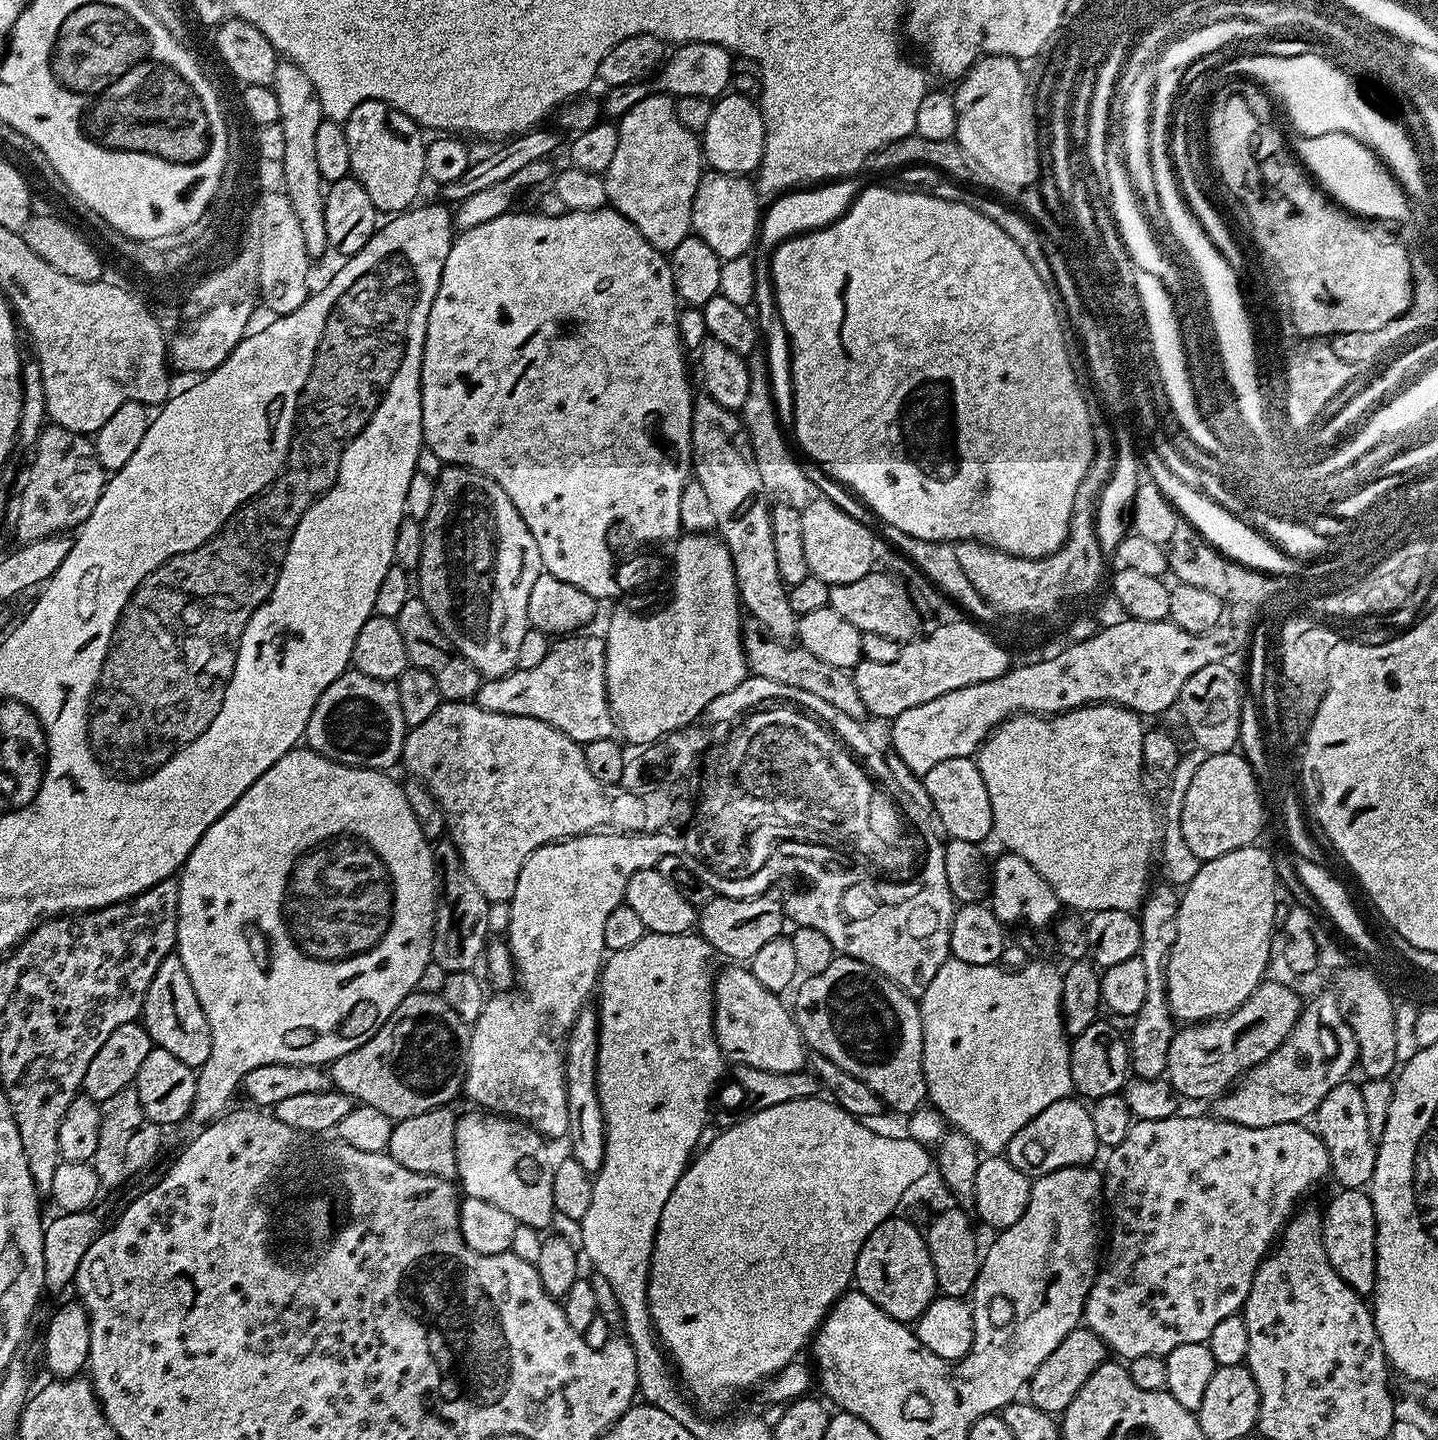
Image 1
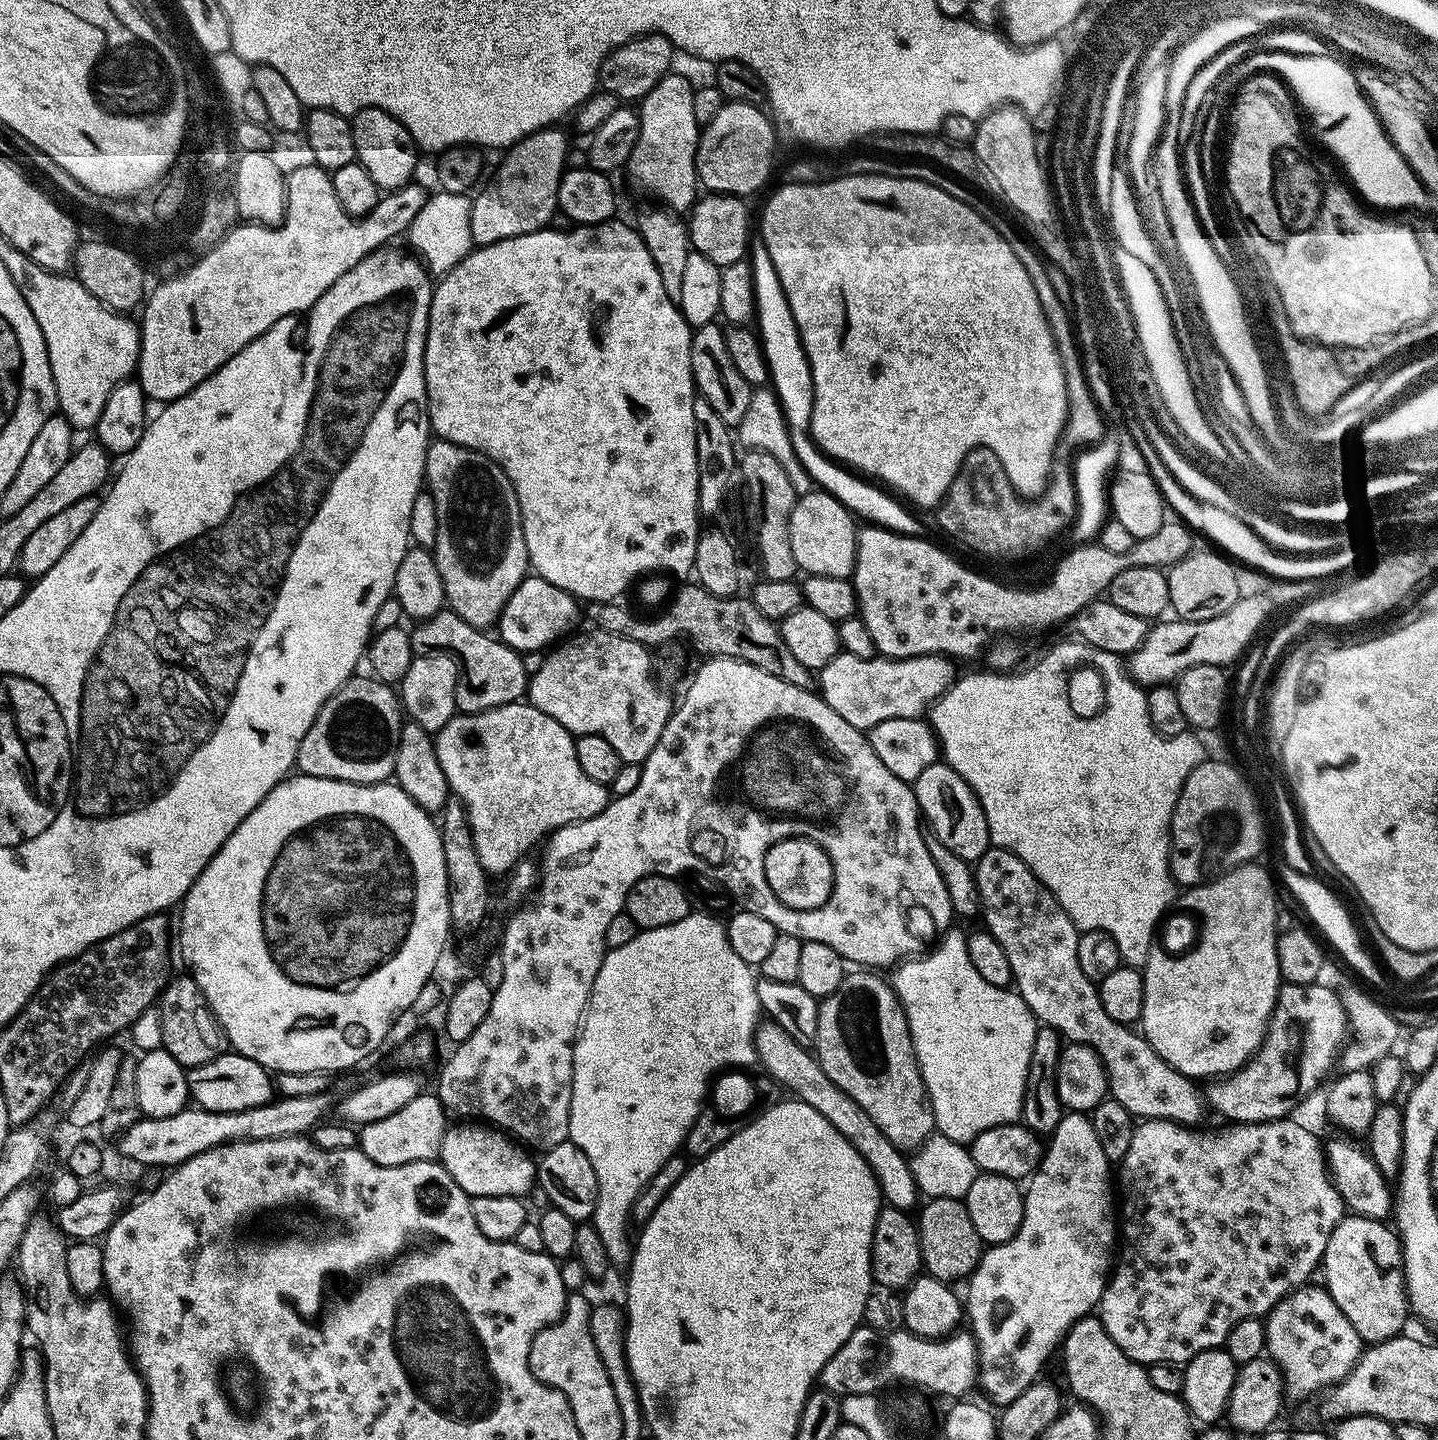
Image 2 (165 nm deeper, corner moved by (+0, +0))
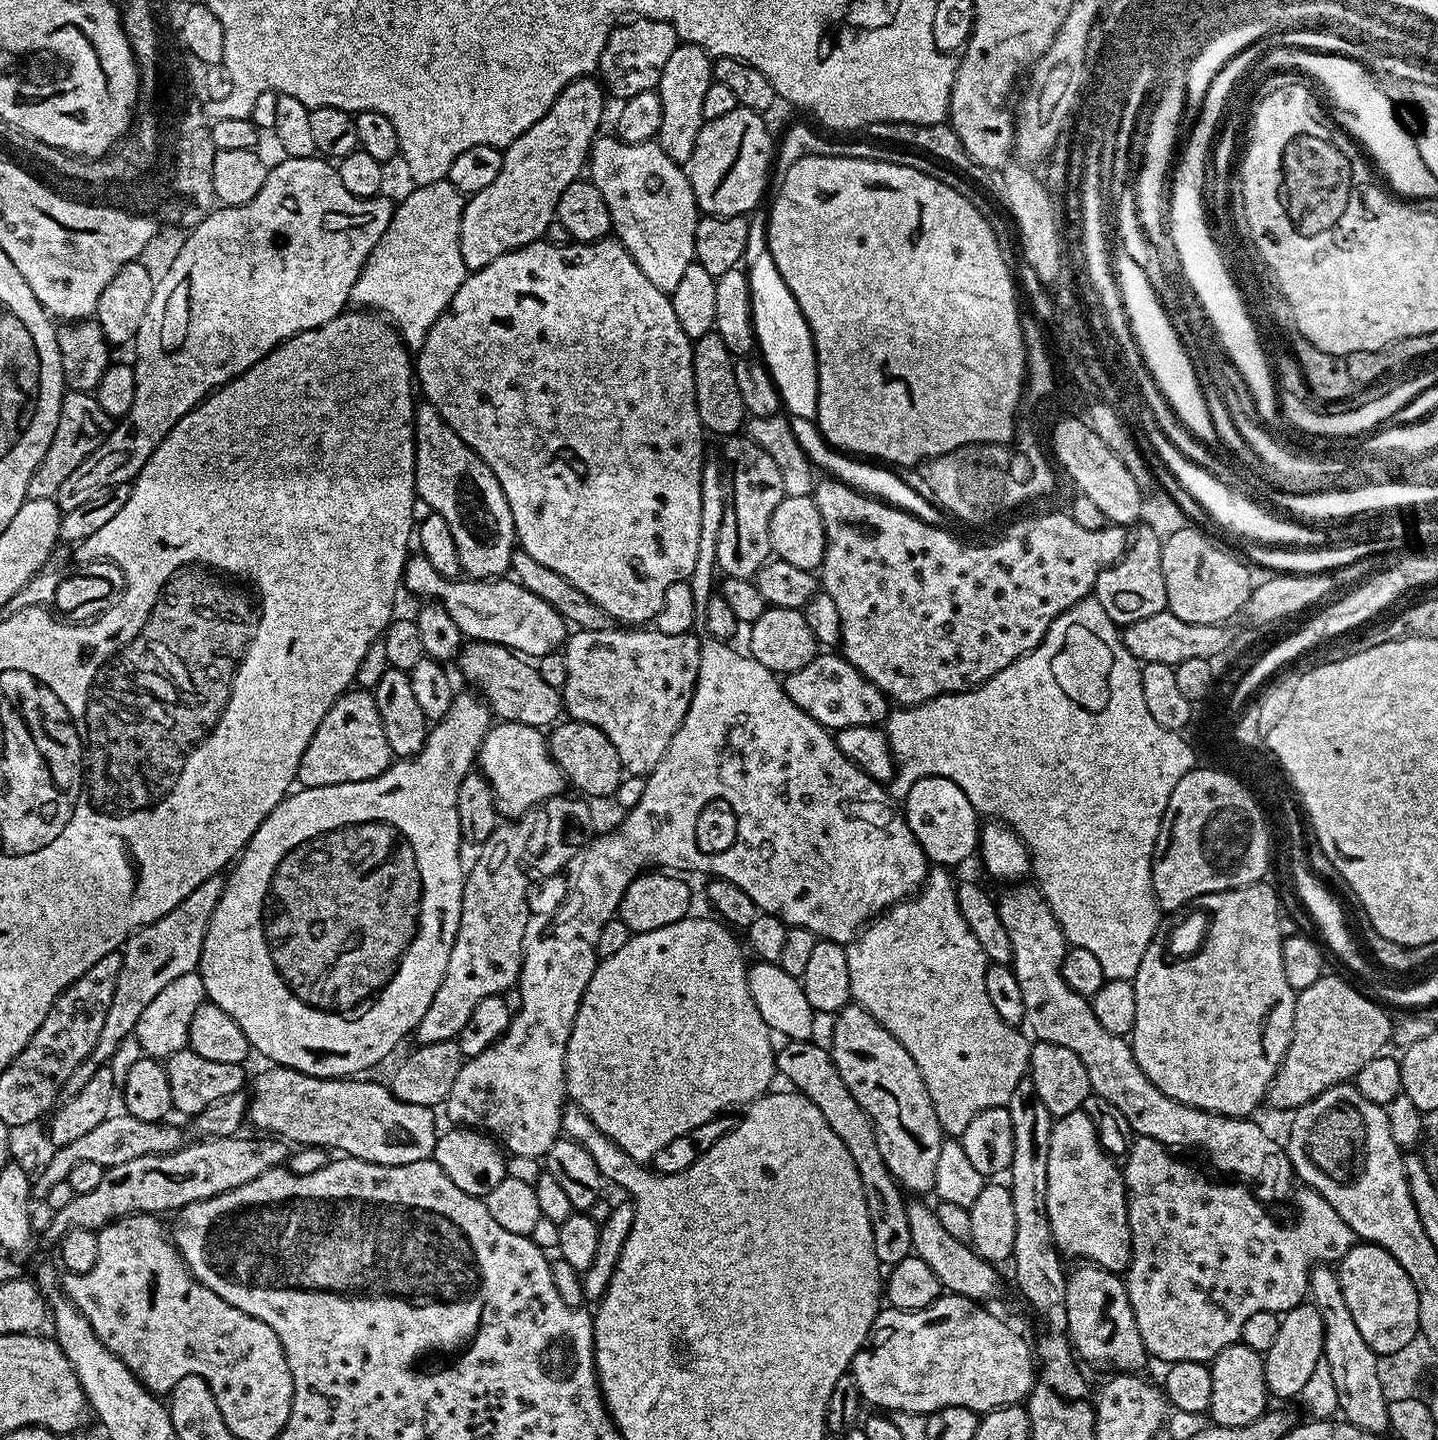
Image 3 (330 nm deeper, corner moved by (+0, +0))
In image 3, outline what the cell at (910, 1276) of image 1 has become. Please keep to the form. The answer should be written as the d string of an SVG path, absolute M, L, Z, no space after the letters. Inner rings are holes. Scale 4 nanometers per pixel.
M788 1040L776 1052L776 1071L789 1080L791 1087L805 1096L818 1110L822 1110L822 1118L842 1138L846 1150L850 1150L850 1158L854 1158L854 1166L862 1182L862 1194L866 1198L866 1214L870 1214L870 1230L874 1234L874 1254L881 1265L891 1266L902 1262L902 1258L913 1255L910 1242L910 1222L906 1222L905 1193L896 1180L888 1173L886 1162L882 1162L882 1154L878 1151L878 1138L872 1119L858 1106L854 1094L842 1082L842 1074L838 1074L836 1063L832 1060L831 1051L820 1044L809 1040Z

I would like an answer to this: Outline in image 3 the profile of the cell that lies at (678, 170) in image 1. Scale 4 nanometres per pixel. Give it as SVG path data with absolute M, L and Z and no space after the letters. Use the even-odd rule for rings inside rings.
M681 43L670 54L666 62L666 70L662 70L662 78L658 91L662 98L662 126L658 142L662 150L675 164L687 165L694 150L694 142L698 142L698 130L704 125L702 114L702 98L706 98L706 90L714 82L712 75L713 57L708 55L705 48L696 44Z

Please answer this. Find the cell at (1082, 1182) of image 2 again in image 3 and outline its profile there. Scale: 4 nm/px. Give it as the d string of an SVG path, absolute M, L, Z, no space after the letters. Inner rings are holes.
M1071 1112L1065 1116L1059 1117L1053 1123L1052 1137L1050 1138L1050 1166L1046 1173L1046 1210L1050 1218L1050 1226L1052 1227L1052 1237L1057 1248L1065 1257L1077 1256L1075 1259L1080 1262L1096 1264L1100 1268L1104 1268L1107 1272L1117 1274L1123 1273L1127 1269L1129 1258L1132 1256L1132 1235L1128 1226L1128 1193L1124 1191L1124 1178L1121 1169L1118 1167L1117 1161L1111 1156L1107 1156L1103 1148L1100 1146L1100 1139L1096 1137L1094 1130L1094 1122L1090 1122L1090 1118L1083 1112Z

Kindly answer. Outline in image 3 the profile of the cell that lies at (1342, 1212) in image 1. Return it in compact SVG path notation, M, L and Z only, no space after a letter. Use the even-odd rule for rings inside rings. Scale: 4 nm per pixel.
M1367 1242L1356 1243L1338 1262L1338 1275L1346 1306L1350 1306L1350 1314L1366 1346L1370 1346L1370 1350L1374 1350L1377 1356L1393 1354L1419 1333L1418 1294L1414 1282L1410 1282L1406 1270L1402 1270L1400 1263L1385 1248Z

